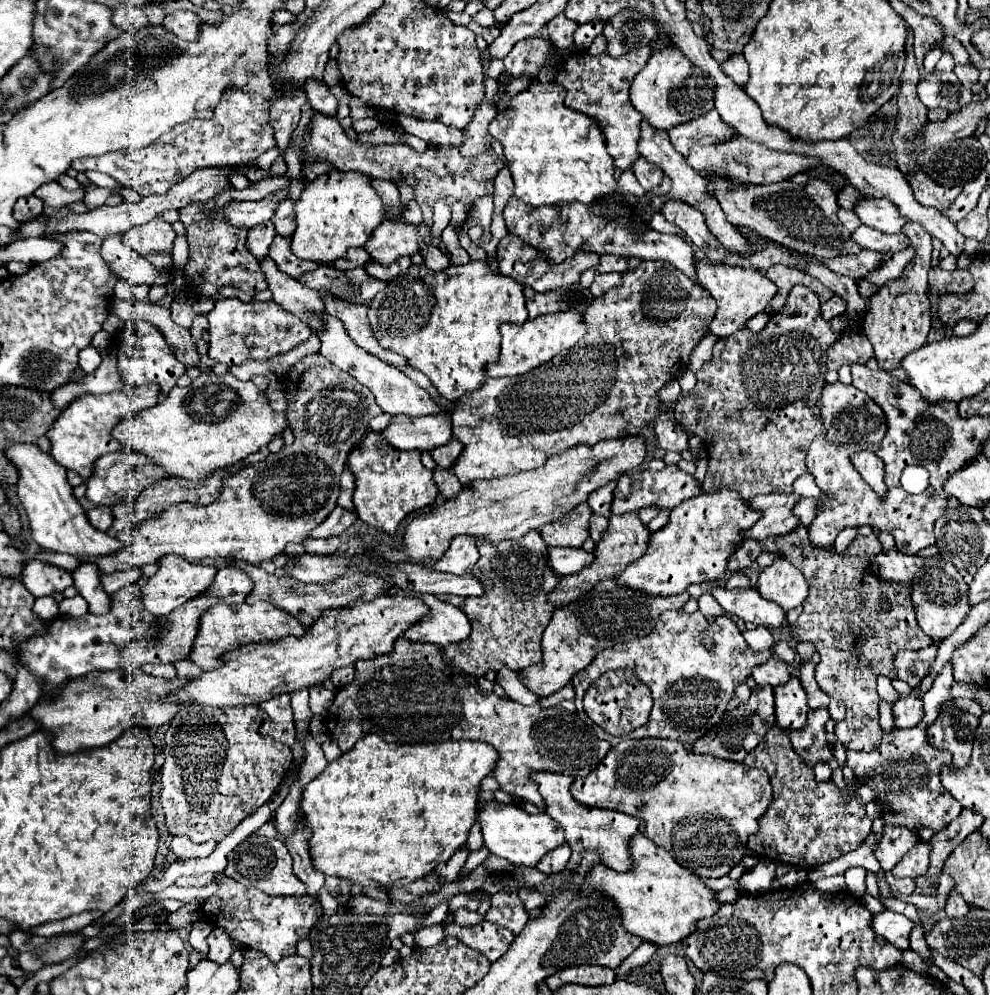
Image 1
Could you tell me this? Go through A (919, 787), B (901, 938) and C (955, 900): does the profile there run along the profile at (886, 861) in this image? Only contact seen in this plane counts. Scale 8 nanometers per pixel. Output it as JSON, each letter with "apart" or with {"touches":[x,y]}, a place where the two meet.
{"A":{"touches":[901,824]},"B":"apart","C":"apart"}

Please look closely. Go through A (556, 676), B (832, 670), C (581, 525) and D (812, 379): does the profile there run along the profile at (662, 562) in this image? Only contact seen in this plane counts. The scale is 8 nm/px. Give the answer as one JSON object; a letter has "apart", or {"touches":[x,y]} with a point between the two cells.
{"A":{"touches":[647,592]},"B":{"touches":[733,552]},"C":"apart","D":{"touches":[729,487]}}

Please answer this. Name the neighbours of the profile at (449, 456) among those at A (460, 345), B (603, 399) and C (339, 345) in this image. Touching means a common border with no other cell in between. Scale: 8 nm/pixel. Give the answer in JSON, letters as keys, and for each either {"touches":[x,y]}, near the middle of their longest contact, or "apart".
{"A":"apart","B":{"touches":[460,453]},"C":"apart"}

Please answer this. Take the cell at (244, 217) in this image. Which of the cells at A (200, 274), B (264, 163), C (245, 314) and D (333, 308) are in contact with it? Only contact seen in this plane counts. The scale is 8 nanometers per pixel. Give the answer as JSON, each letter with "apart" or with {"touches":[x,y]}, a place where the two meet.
{"A":{"touches":[244,201]},"B":"apart","C":"apart","D":"apart"}

